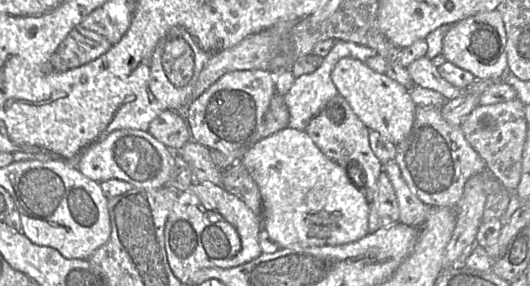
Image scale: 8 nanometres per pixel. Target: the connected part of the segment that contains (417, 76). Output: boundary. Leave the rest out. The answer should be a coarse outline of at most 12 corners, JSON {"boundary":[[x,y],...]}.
{"boundary":[[423,56],[406,67],[414,85],[448,101],[462,95]]}

